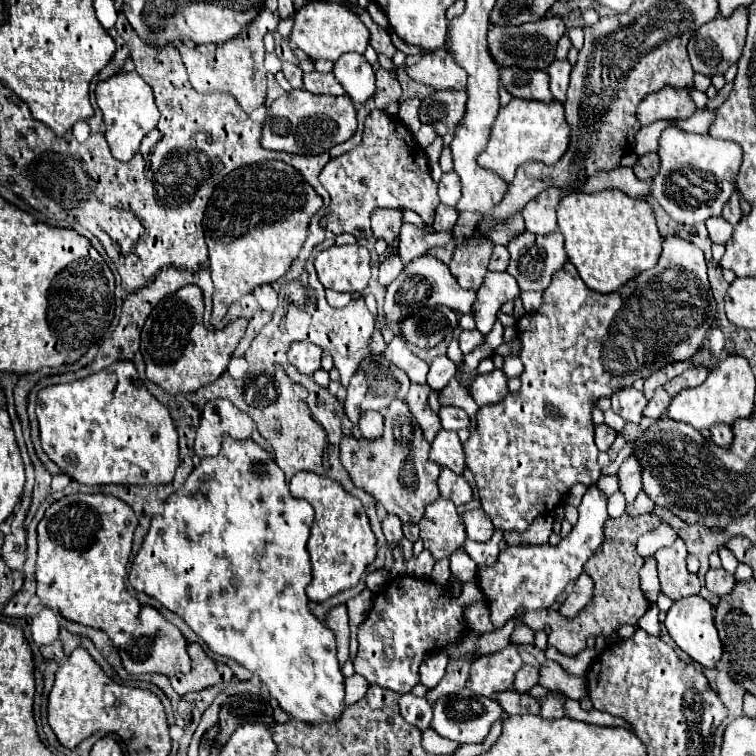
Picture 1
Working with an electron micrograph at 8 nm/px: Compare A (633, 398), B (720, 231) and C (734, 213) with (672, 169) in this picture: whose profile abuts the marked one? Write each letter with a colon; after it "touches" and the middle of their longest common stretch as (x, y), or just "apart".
A: apart
B: touches (712, 217)
C: touches (727, 202)

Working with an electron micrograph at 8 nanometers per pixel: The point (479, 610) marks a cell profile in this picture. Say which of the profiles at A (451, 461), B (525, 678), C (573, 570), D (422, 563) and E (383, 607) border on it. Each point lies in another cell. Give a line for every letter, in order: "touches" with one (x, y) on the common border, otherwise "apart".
A: apart
B: apart
C: touches (489, 615)
D: apart
E: touches (465, 613)

